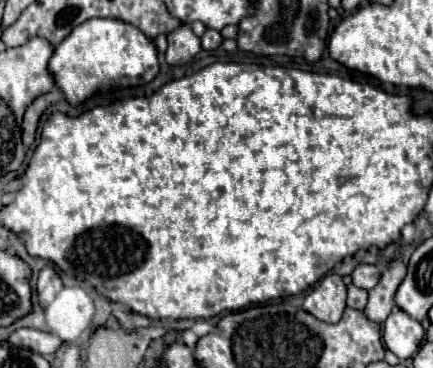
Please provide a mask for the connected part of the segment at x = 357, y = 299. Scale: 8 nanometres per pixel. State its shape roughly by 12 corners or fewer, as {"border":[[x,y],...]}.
{"border":[[348,286],[348,308],[366,308],[366,290]]}

